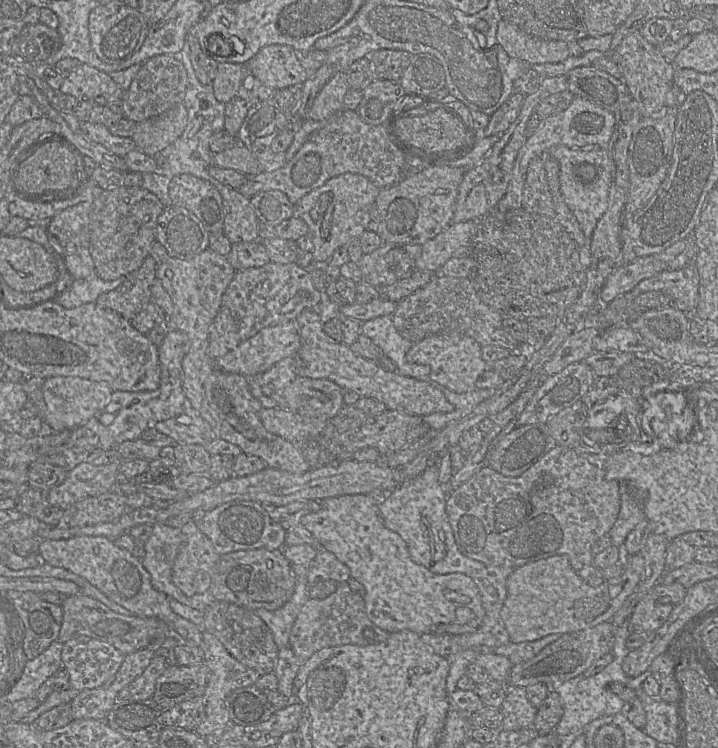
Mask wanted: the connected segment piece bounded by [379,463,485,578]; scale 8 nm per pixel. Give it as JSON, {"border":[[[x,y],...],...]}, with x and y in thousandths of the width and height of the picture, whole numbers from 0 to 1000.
{"border":[[[611,622],[596,623],[572,643],[540,659],[528,674],[528,683],[535,702],[557,715],[579,754],[606,767],[643,766],[656,773],[657,766],[675,758],[667,750],[646,743],[638,734],[620,682],[623,656],[610,644]]]}

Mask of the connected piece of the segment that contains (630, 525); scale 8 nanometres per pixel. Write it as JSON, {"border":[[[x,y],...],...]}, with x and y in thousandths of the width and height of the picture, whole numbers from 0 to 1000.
{"border":[[[864,643],[864,682],[848,714],[852,729],[866,731],[875,713],[898,691],[893,659],[880,648]]]}

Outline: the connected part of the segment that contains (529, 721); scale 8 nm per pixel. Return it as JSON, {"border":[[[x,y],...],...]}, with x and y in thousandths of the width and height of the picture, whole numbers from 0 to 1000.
{"border":[[[705,916],[705,932],[698,944],[701,957],[698,976],[742,973],[748,951],[749,947],[734,933],[733,920]]]}

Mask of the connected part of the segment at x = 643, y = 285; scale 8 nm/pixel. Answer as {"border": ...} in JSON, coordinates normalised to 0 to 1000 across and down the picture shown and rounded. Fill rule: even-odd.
{"border":[[[967,350],[946,361],[923,361],[897,373],[868,396],[872,400],[884,400],[891,393],[908,389],[930,393],[936,398],[937,410],[964,418],[974,400],[972,364]]]}

